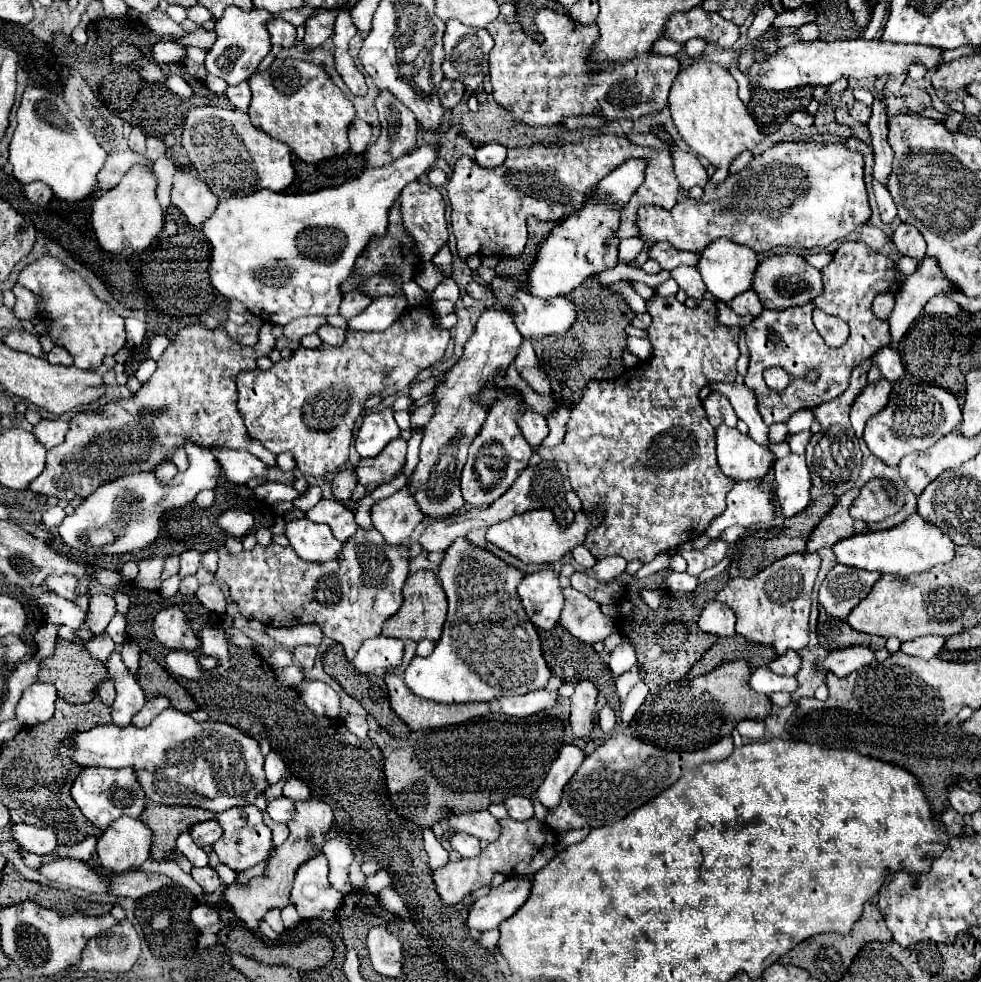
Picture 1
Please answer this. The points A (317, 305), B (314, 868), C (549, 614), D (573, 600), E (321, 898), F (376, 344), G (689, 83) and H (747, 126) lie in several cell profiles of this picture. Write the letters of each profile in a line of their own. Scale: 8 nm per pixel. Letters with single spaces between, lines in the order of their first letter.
A
B E
C
D
F
G H

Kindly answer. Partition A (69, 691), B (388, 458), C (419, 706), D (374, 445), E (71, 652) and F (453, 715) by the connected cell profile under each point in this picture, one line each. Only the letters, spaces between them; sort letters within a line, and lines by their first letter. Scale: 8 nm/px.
A E
B
C F
D

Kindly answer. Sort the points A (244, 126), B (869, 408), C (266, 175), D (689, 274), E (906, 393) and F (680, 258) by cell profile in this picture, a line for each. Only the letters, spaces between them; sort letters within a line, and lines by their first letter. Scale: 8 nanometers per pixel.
A C
B
D
E
F

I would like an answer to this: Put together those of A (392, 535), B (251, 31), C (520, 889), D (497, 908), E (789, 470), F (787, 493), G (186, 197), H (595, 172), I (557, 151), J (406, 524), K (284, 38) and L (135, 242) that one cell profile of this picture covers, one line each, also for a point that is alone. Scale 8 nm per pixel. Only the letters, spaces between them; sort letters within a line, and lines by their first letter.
A J
B
C D
E F
G
H I
K
L

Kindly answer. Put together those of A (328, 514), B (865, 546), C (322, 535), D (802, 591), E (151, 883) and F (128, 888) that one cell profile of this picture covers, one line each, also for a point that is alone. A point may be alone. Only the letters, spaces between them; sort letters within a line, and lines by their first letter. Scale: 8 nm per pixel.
A
B
C
D
E F

